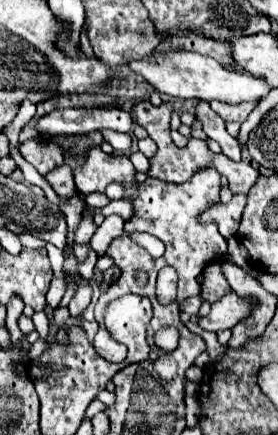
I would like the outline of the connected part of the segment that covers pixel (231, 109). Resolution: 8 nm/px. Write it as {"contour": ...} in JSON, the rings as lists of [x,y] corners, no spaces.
{"contour":[[[215,101],[215,113],[223,119],[223,121],[239,121],[243,123],[247,119],[247,115],[257,107],[259,101],[247,101],[247,103],[225,103],[225,101]]]}

